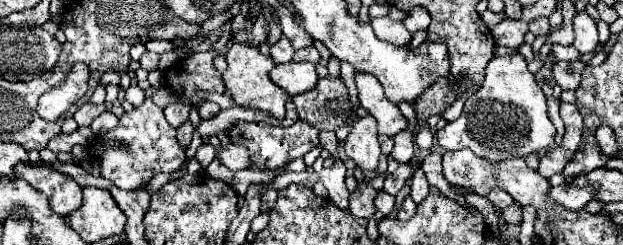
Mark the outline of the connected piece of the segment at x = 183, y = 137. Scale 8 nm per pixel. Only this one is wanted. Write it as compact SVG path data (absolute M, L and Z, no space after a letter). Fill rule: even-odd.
M190 121L180 125L180 129L178 129L178 143L180 143L184 149L190 145L190 141L192 141L192 133L194 133L194 127L192 127Z

